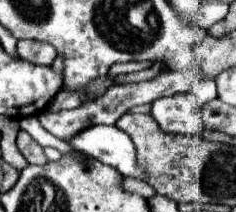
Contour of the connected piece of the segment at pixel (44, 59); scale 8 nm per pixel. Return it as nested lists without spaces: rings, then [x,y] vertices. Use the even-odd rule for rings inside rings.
[[[18,41],[18,55],[20,59],[34,63],[34,65],[52,65],[52,61],[56,59],[56,49],[52,45],[40,43],[40,41]]]

